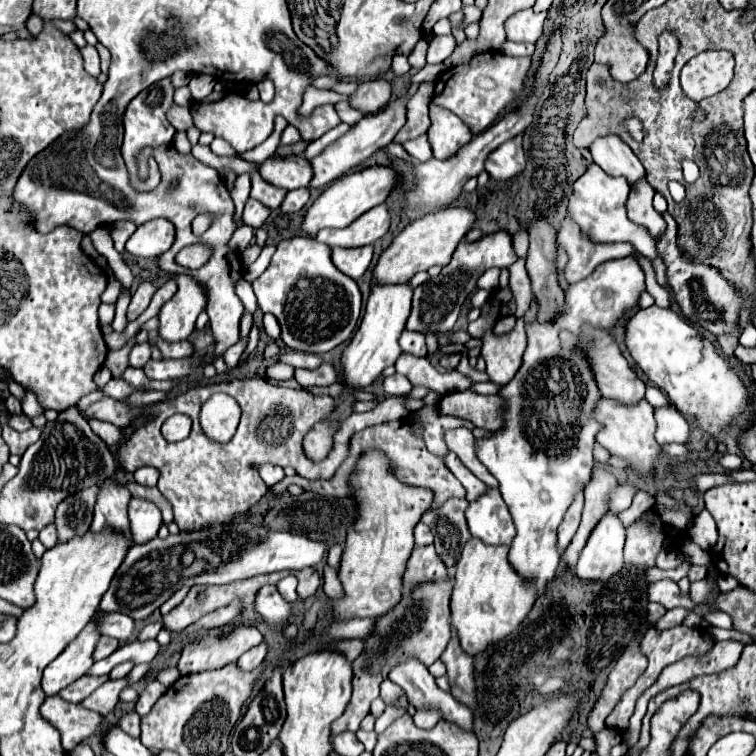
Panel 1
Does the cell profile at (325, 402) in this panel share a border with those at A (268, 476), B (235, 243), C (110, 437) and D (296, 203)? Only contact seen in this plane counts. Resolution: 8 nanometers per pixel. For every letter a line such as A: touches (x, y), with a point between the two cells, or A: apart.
A: touches (258, 472)
B: apart
C: touches (114, 425)
D: apart

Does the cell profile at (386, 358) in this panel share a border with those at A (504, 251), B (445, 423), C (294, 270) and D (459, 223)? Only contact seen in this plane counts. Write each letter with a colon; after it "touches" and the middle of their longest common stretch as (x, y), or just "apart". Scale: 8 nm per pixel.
A: touches (410, 309)
B: apart
C: touches (353, 332)
D: touches (391, 283)

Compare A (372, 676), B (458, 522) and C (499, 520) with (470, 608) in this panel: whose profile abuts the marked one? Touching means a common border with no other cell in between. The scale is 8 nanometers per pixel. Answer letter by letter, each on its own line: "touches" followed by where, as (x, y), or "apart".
A: touches (449, 602)
B: touches (460, 552)
C: touches (489, 543)

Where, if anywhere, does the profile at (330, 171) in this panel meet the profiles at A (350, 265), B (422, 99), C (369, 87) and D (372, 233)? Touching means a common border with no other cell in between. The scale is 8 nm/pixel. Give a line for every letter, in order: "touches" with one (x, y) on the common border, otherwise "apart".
A: apart
B: touches (404, 122)
C: touches (378, 110)
D: apart

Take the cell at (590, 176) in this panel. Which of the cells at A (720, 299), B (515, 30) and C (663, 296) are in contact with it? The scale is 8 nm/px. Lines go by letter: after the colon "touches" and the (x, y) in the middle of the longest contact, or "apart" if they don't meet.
A: touches (664, 264)
B: apart
C: touches (653, 270)

